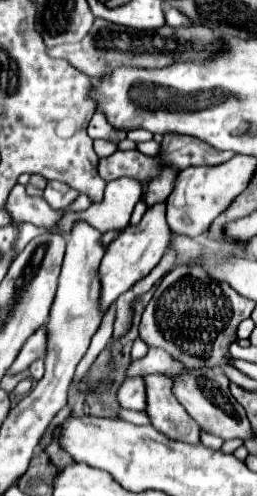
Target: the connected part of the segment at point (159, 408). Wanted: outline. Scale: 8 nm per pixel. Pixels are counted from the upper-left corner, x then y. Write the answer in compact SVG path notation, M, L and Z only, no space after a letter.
M153 373L145 377L145 385L151 425L169 439L197 445L201 441L201 429L191 421L191 417L187 417L187 411L175 399L175 379L171 379L171 375Z

